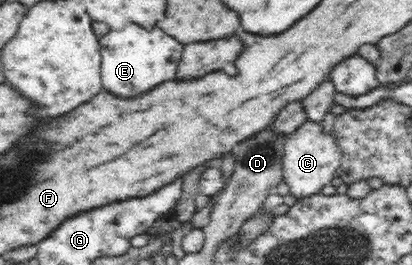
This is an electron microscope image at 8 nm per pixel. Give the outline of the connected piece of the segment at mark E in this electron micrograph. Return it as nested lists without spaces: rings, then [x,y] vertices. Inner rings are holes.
[[[128,23],[122,30],[109,31],[99,42],[103,89],[125,99],[138,98],[154,86],[176,78],[184,50],[182,42],[160,27],[146,29],[134,23]]]

